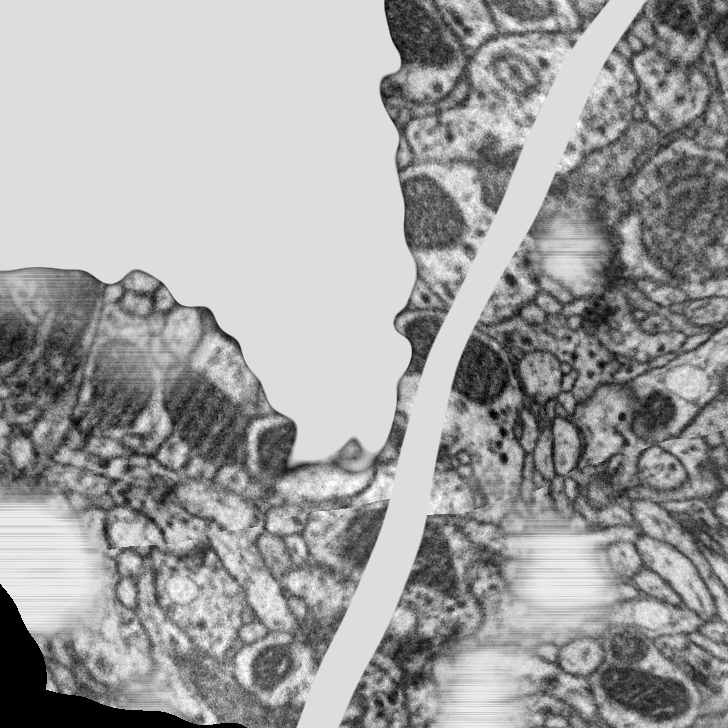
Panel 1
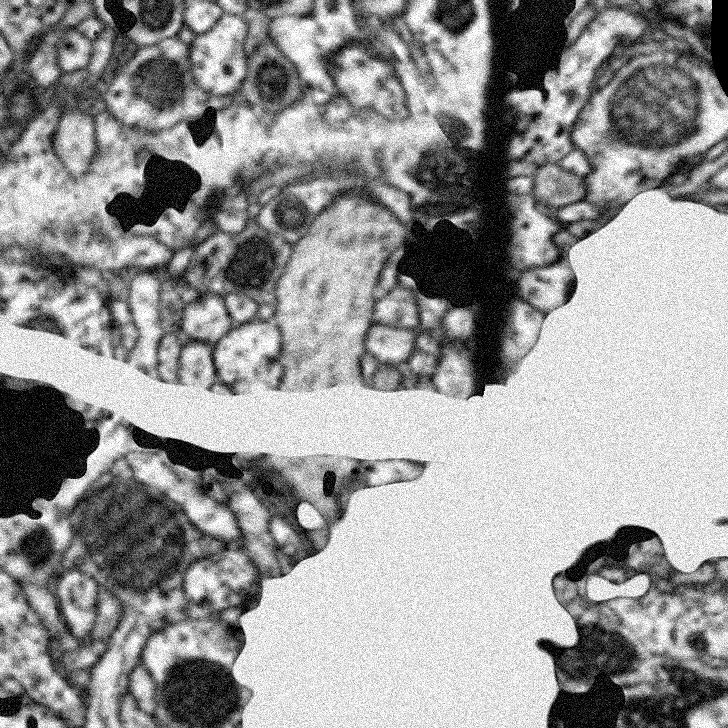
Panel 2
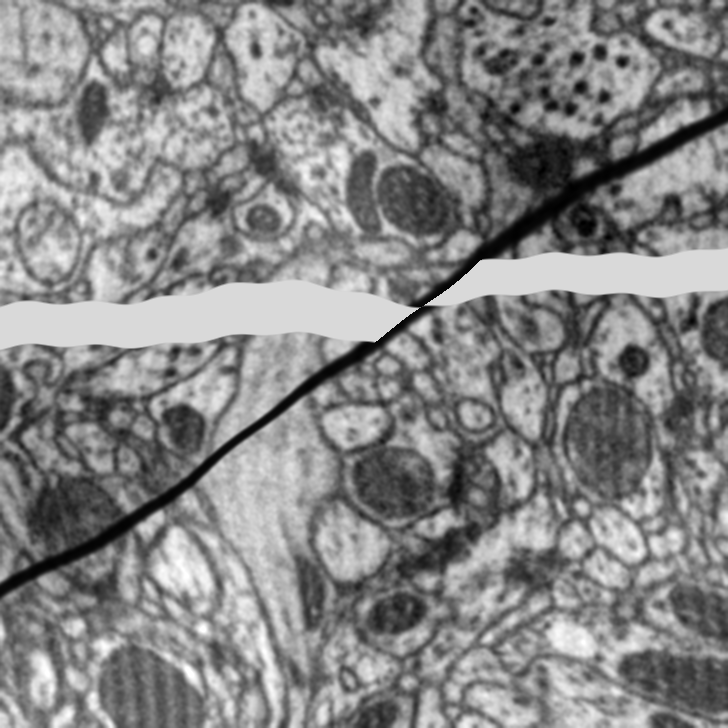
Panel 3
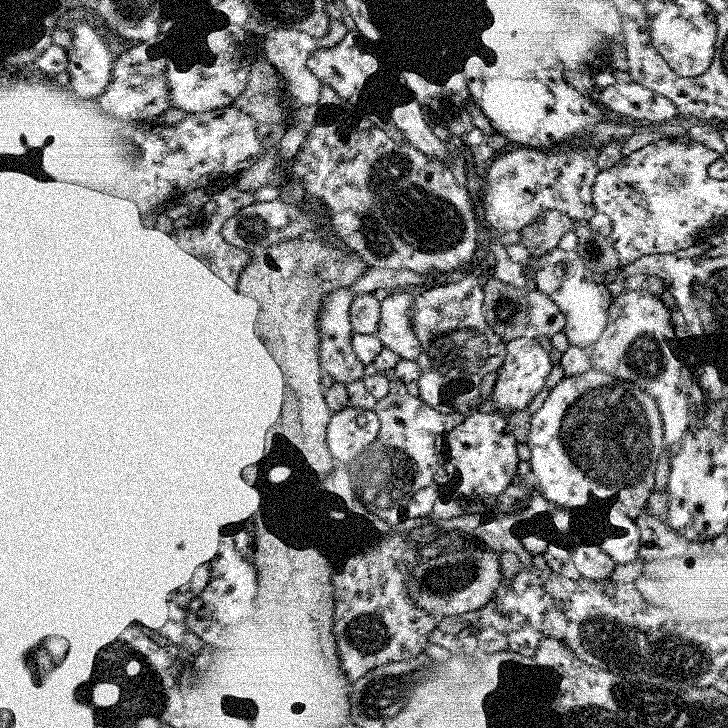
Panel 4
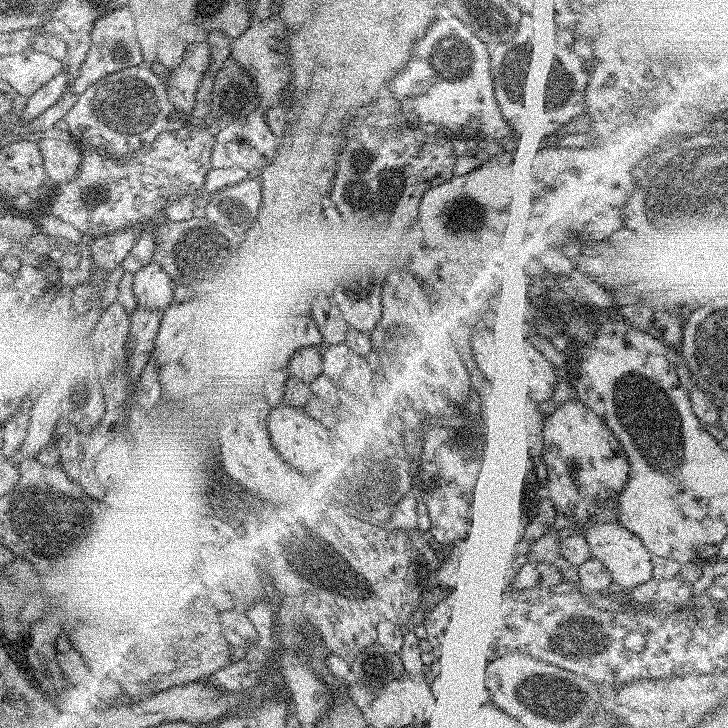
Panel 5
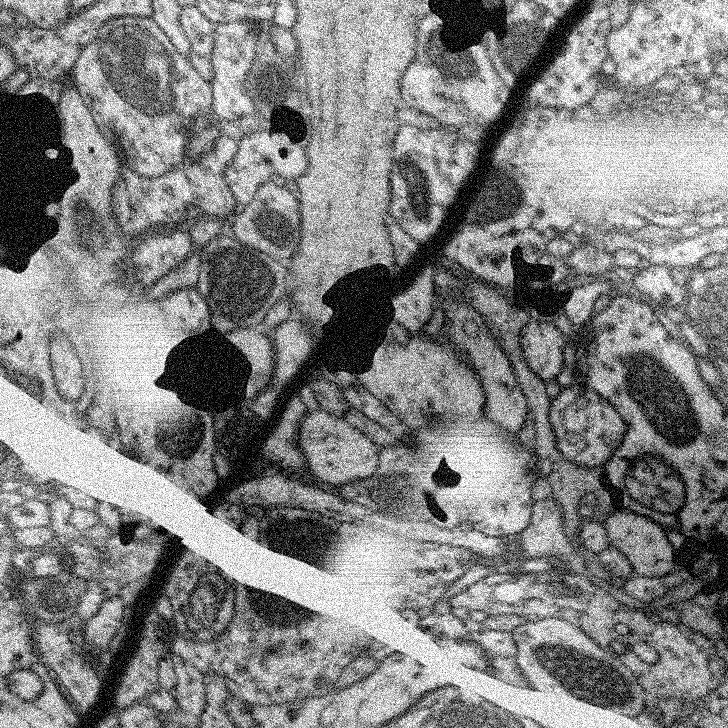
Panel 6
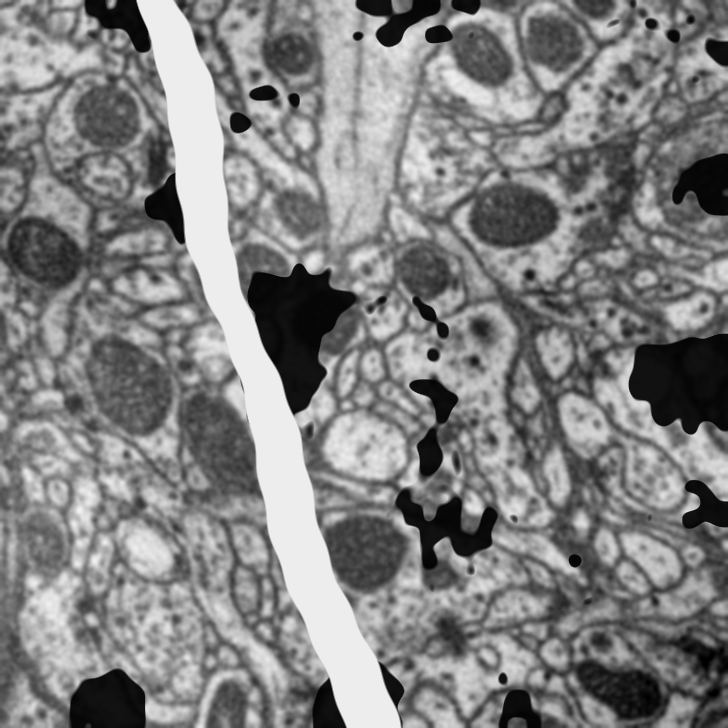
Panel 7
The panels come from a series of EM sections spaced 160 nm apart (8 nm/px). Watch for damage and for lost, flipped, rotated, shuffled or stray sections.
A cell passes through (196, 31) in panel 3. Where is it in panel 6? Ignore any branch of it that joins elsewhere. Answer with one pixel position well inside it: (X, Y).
(235, 43)

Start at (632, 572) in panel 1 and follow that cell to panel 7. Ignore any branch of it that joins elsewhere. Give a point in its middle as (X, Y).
(606, 548)

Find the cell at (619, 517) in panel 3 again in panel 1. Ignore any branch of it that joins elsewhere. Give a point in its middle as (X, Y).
(679, 571)

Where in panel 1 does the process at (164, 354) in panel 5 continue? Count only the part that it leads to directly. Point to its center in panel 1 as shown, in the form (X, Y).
(184, 330)

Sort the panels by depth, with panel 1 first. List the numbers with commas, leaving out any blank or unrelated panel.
1, 7, 6, 5, 2, 4, 3

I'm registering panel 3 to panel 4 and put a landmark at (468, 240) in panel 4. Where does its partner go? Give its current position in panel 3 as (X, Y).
(460, 229)

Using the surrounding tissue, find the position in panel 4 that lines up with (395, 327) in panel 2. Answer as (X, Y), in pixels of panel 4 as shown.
(350, 358)

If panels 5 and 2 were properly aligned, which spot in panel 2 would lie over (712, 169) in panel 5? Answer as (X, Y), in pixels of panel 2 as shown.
(664, 74)

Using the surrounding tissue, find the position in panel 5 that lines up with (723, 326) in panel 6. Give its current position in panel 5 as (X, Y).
(727, 366)

